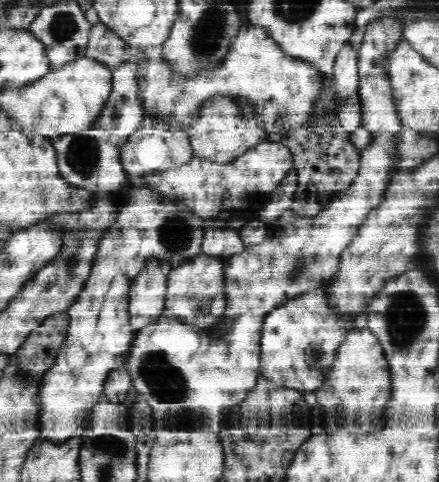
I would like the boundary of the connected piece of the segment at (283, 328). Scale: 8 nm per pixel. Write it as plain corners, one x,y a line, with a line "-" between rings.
324,288
290,298
269,311
261,327
260,375
278,387
292,387
305,393
313,392
322,382
350,323
329,309

